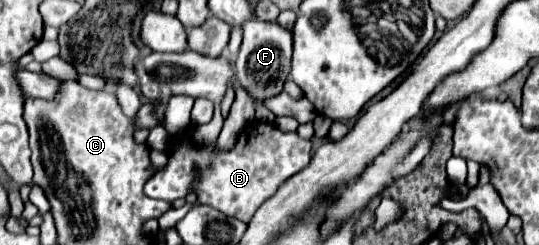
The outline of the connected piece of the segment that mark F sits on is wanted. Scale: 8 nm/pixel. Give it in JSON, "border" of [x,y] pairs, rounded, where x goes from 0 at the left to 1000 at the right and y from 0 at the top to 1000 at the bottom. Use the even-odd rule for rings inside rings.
{"border":[[[455,90],[447,204],[436,245],[436,294],[440,335],[455,367],[462,367],[469,408],[484,416],[492,400],[518,384],[525,367],[525,335],[536,318],[540,294],[540,131],[510,90]]]}

